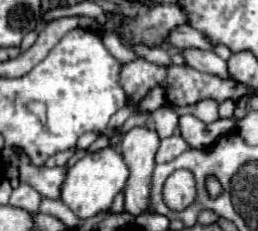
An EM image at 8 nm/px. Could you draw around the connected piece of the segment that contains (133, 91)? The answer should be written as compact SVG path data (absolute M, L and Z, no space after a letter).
M144 58L124 64L122 74L120 74L122 88L126 90L126 96L132 102L140 102L150 88L164 84L164 80L166 80L166 68L152 64Z

